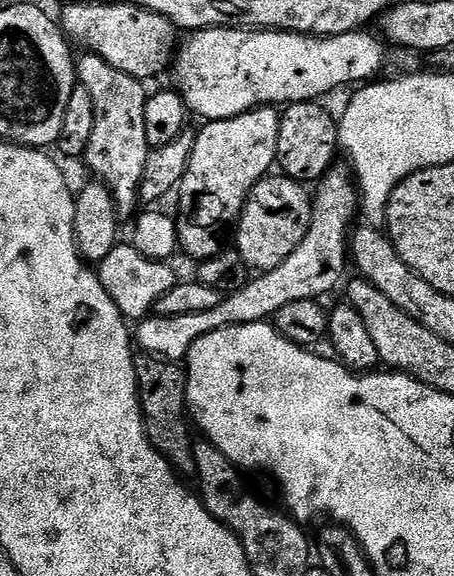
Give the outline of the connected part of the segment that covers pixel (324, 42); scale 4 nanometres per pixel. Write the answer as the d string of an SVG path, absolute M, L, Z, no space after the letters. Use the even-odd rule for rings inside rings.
M200 29L188 36L191 38L184 49L182 46L178 50L173 62L174 88L181 94L188 110L194 116L196 113L203 117L204 122L233 119L260 107L286 107L292 101L319 101L342 85L355 87L360 83L371 83L382 74L379 72L387 61L388 46L378 36L375 38L367 32L371 31L311 37L308 33L279 33L276 29Z

